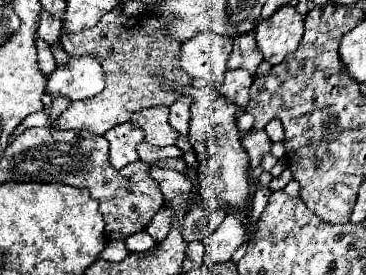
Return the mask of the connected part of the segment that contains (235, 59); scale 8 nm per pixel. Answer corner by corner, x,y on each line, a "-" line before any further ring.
247,32
243,36
237,36
233,40
233,52
227,60
227,68
247,68
249,72
255,74
255,68
257,68
257,58
259,54
257,52
257,40
255,40
255,32

